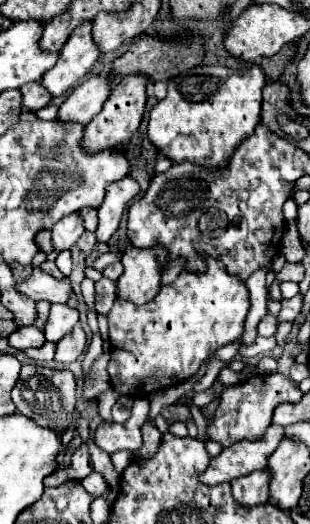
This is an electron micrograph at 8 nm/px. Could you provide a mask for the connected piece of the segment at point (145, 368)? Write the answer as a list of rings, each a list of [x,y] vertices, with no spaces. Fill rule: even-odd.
[[[208,260],[208,272],[202,272],[202,274],[196,274],[196,272],[180,272],[180,276],[178,276],[172,284],[162,286],[160,292],[158,292],[158,296],[156,296],[154,300],[150,300],[148,304],[136,306],[136,304],[132,304],[132,302],[128,302],[128,300],[118,298],[118,300],[114,302],[114,306],[112,306],[112,310],[108,312],[108,326],[110,326],[110,362],[108,362],[108,374],[110,374],[110,384],[112,384],[112,388],[114,388],[118,394],[126,394],[126,396],[150,396],[150,394],[154,394],[156,390],[164,390],[164,388],[168,388],[168,386],[172,386],[172,384],[176,386],[176,384],[180,384],[180,382],[192,378],[192,376],[198,372],[202,360],[206,360],[212,352],[216,352],[218,348],[222,348],[222,346],[234,342],[238,336],[242,336],[244,318],[246,318],[246,314],[248,314],[248,308],[250,308],[250,300],[248,300],[248,290],[246,290],[246,286],[244,286],[236,276],[230,276],[218,260]]]

